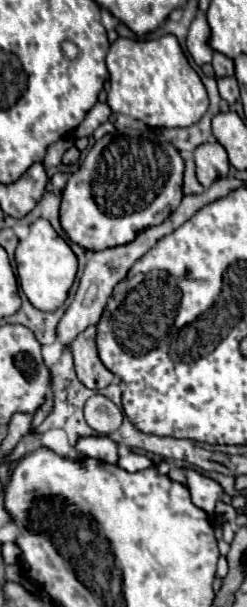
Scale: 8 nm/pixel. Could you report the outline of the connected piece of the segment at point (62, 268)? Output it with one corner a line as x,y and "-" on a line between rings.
36,219
30,225
30,235
22,239
16,249
18,281
30,303
40,311
54,311
62,307
76,279
76,269
78,269
78,259
70,249
70,245
54,231
50,221

